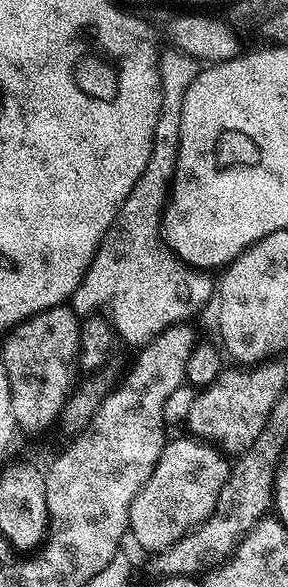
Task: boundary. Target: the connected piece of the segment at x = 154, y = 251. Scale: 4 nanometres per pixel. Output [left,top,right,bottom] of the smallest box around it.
[71,49,215,345]

